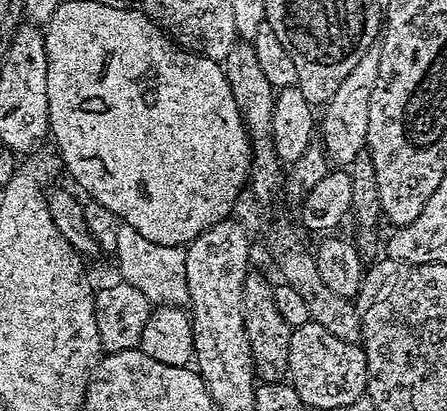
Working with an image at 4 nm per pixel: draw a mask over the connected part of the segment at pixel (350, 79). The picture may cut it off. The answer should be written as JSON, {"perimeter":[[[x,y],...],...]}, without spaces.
{"perimeter":[[[371,46],[365,52],[365,56],[361,56],[361,60],[357,60],[353,72],[349,72],[349,76],[345,76],[345,80],[341,82],[341,88],[337,88],[337,92],[325,103],[324,110],[327,111],[323,114],[323,122],[321,118],[321,130],[323,126],[321,142],[328,159],[336,167],[350,167],[350,162],[357,161],[359,153],[367,150],[369,100],[373,96],[373,88],[377,88],[377,72],[380,64],[379,46]]]}

